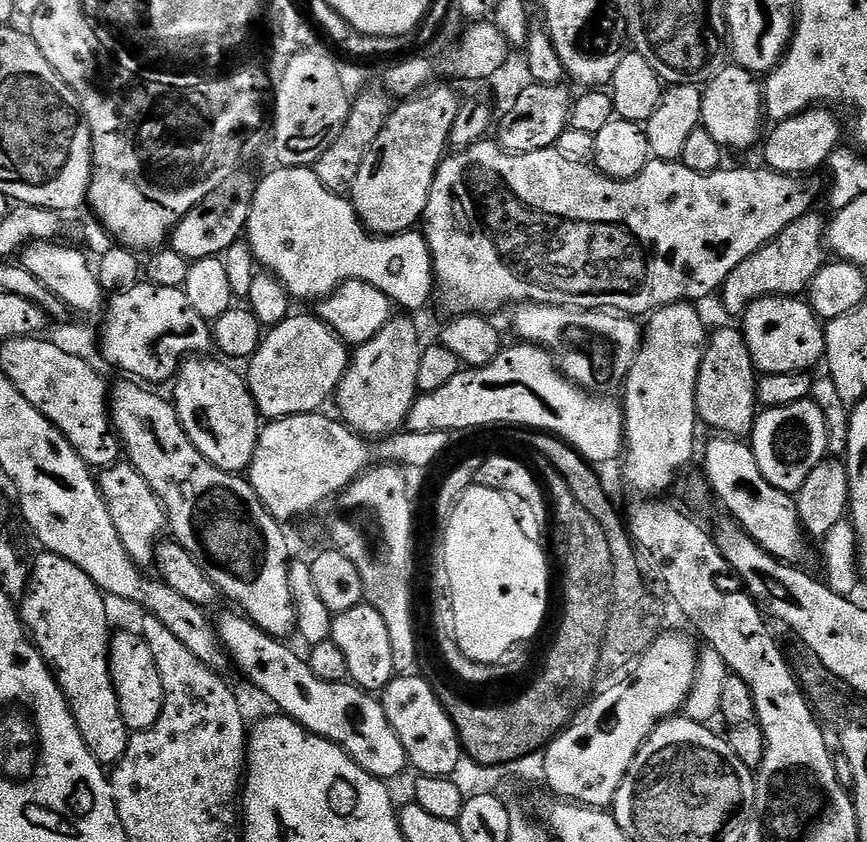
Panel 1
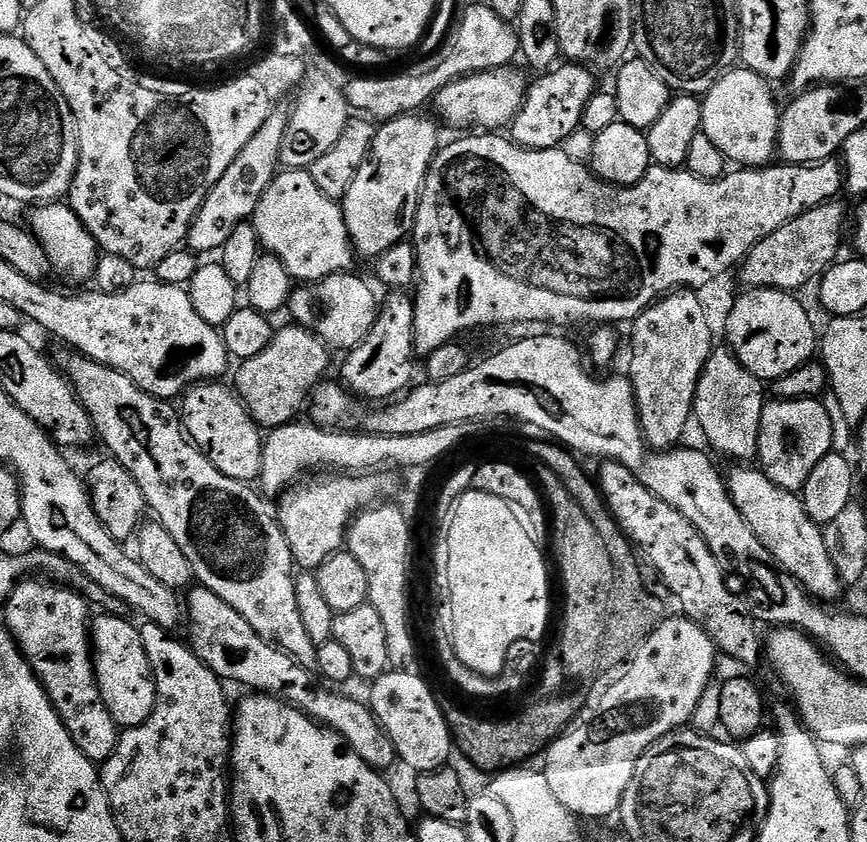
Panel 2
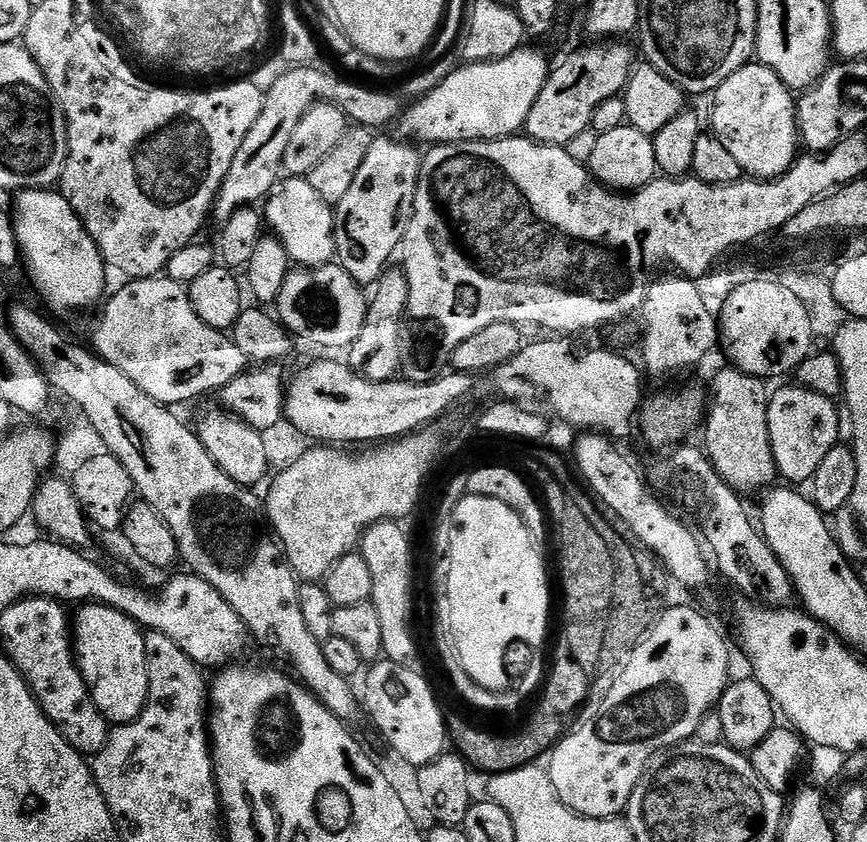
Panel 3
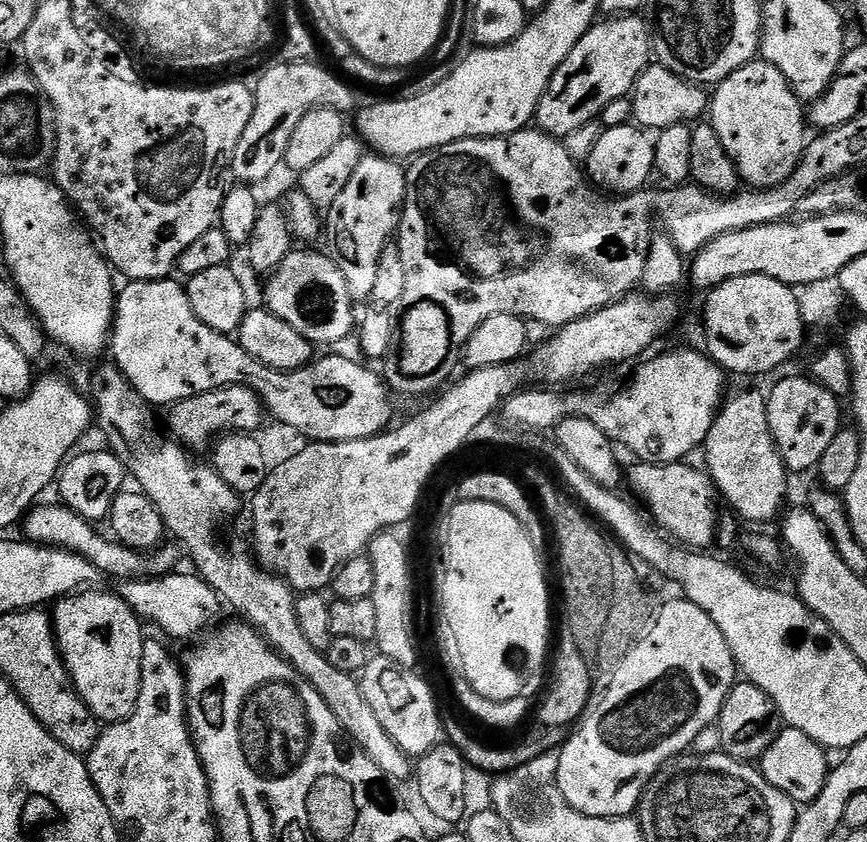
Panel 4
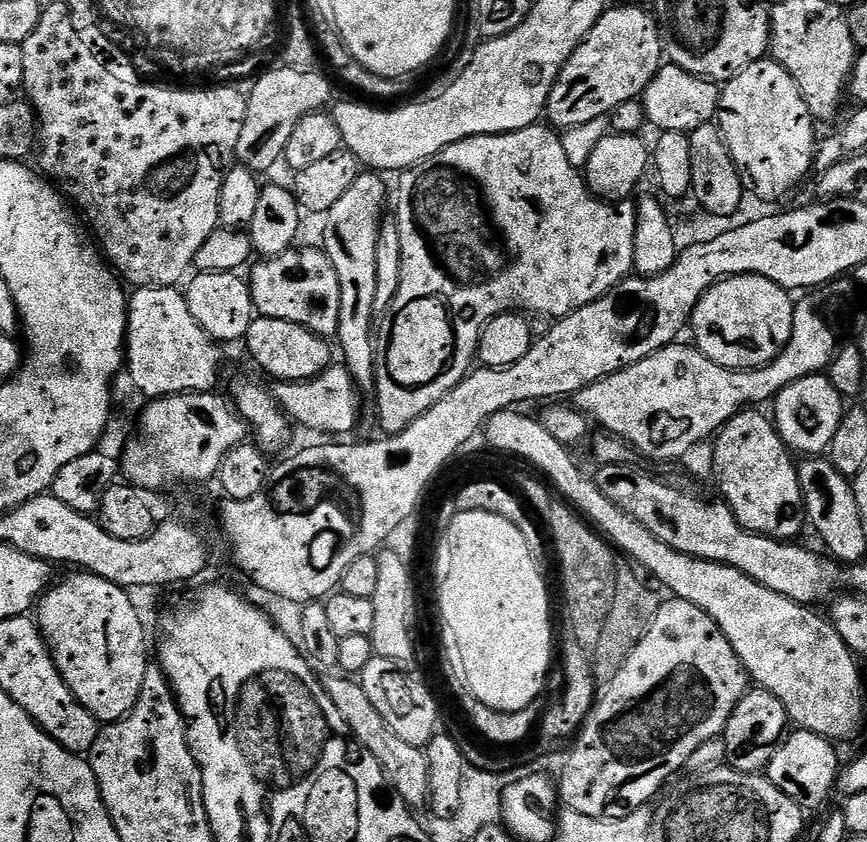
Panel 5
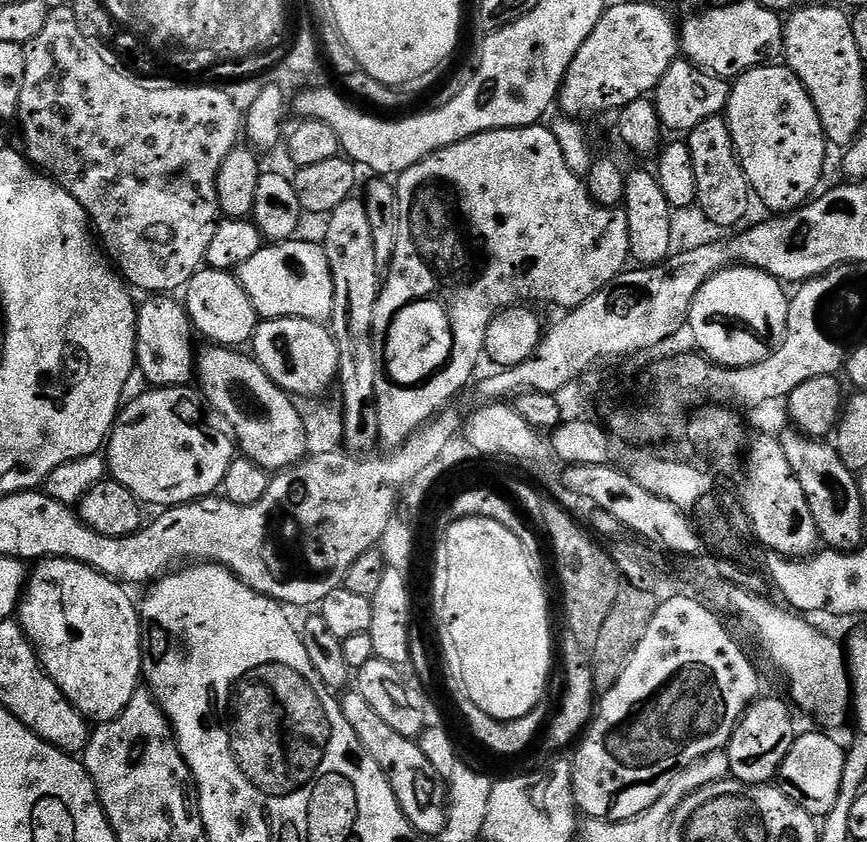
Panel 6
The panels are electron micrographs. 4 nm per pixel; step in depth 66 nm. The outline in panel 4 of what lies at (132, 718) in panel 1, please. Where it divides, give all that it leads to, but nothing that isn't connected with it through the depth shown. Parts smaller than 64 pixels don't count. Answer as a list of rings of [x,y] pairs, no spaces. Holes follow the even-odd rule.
[[[81,590],[71,596],[65,596],[55,601],[54,607],[51,609],[50,615],[52,617],[52,629],[56,631],[56,644],[60,647],[60,657],[64,659],[64,665],[68,671],[69,678],[72,679],[72,684],[76,688],[76,692],[86,702],[86,706],[97,720],[103,722],[105,725],[117,724],[119,720],[125,720],[132,716],[132,711],[136,709],[138,702],[138,694],[142,686],[142,646],[146,639],[146,633],[143,632],[142,621],[132,607],[115,591],[112,592],[96,592],[100,590]]]

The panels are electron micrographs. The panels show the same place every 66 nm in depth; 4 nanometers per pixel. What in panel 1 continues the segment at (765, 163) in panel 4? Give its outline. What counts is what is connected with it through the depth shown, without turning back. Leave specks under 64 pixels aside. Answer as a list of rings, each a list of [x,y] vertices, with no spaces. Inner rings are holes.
[[[726,66],[703,89],[702,127],[725,150],[752,148],[761,143],[760,127],[766,124],[762,84],[753,73],[739,66]]]

